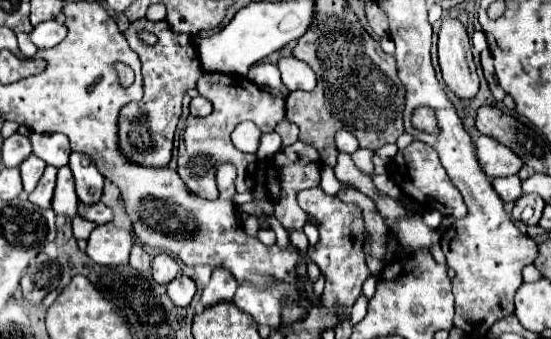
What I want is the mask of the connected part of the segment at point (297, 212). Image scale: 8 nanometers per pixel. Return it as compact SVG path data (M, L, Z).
M296 141L288 147L280 147L266 163L266 187L268 193L274 199L274 217L280 221L280 225L286 231L302 231L306 223L312 223L318 227L318 221L314 217L308 217L296 203L296 193L306 187L318 187L320 185L320 153L306 141Z

